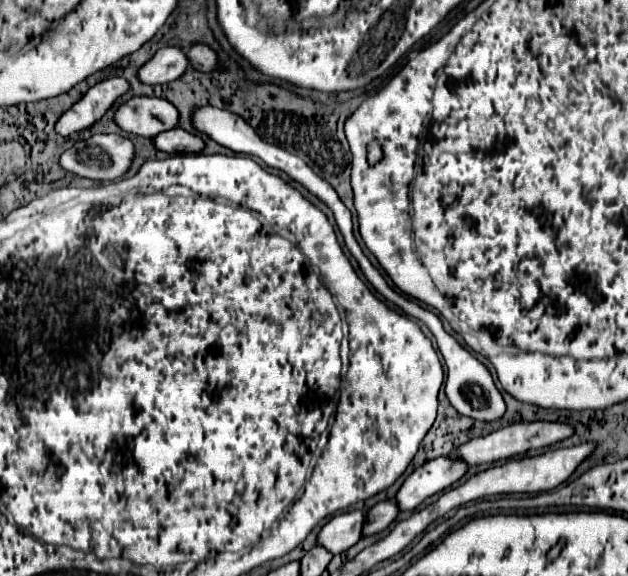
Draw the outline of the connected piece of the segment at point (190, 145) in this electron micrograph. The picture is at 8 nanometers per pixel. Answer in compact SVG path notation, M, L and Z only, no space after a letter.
M175 127L171 131L165 131L157 135L155 147L165 153L199 153L205 147L205 141L181 127Z

